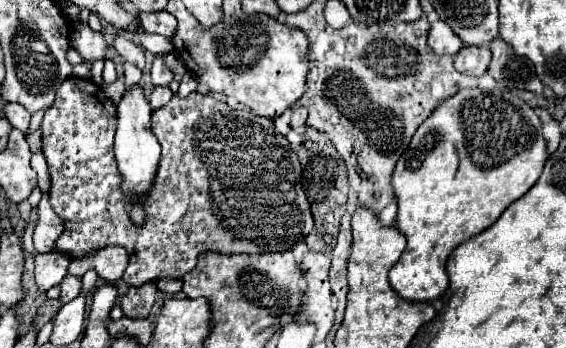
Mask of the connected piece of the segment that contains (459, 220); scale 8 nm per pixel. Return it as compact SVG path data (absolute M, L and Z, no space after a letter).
M462 89L442 101L416 129L392 175L392 187L398 197L396 227L408 241L398 263L390 269L388 277L392 289L408 301L432 301L440 297L448 289L446 261L450 253L466 239L488 229L508 205L528 193L528 189L538 181L546 159L548 147L542 137L538 115L508 89Z

